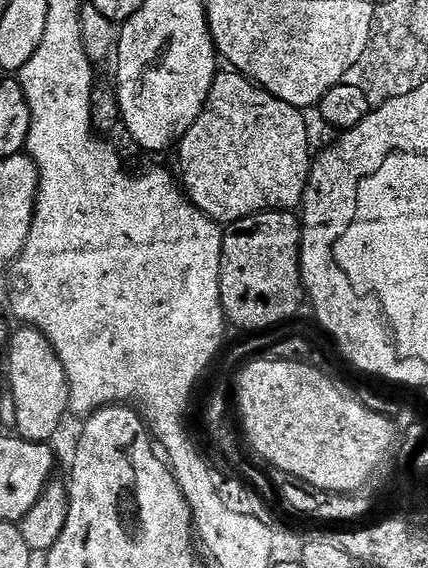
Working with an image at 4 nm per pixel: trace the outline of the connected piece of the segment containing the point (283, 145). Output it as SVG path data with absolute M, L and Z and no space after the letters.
M226 71L216 75L206 106L177 144L179 160L187 175L185 188L189 199L216 222L234 222L264 210L294 209L303 199L313 167L313 151L307 137L307 124L303 121L304 113L277 99L238 71Z

